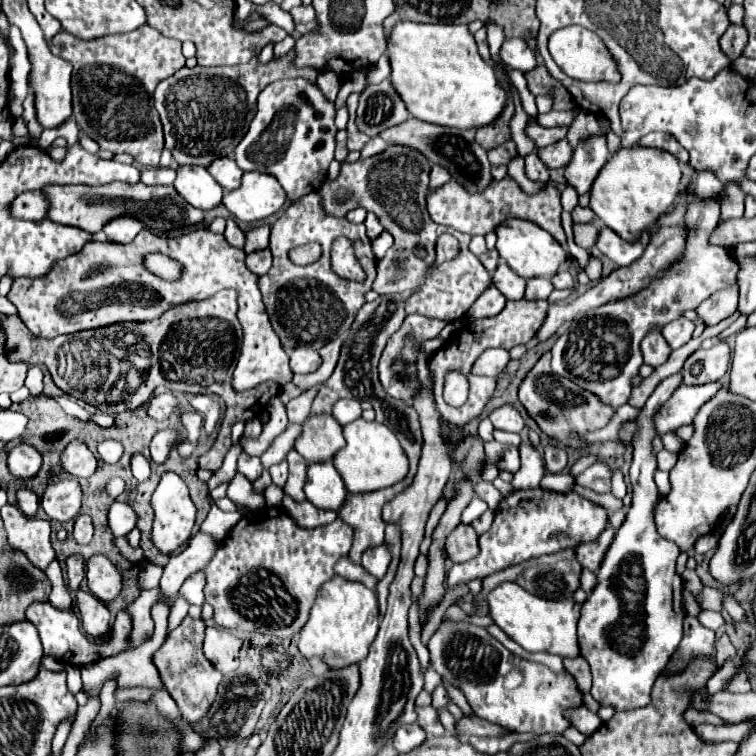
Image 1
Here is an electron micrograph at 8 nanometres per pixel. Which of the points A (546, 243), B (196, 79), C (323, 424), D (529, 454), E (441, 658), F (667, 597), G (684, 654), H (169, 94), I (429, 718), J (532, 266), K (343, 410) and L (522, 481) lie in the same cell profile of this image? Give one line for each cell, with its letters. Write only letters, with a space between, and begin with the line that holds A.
A J
B H
C
D L
E
F
G
I
K

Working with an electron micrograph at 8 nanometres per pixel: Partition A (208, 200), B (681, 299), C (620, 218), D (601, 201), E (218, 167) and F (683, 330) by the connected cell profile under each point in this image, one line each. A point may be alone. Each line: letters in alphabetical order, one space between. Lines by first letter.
A
B
C D
E
F

